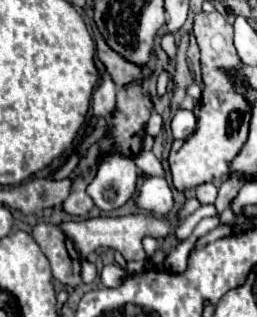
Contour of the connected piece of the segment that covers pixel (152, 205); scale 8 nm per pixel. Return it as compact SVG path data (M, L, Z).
M148 178L140 190L138 190L138 206L148 210L148 212L156 212L158 216L168 216L168 212L172 212L172 202L168 200L172 198L172 190L168 186L168 182L164 178Z

